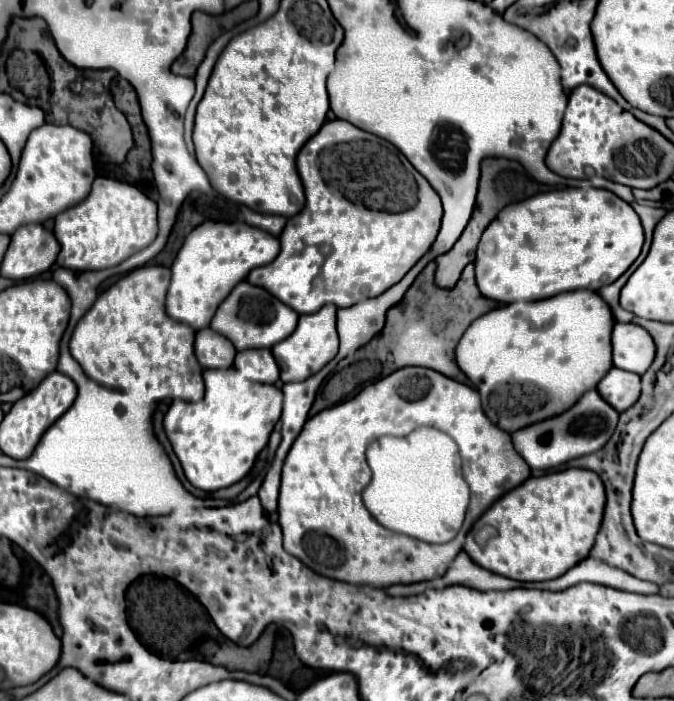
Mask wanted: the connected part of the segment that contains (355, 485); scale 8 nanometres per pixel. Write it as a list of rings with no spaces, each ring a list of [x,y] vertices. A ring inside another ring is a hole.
[[[408,366],[392,372],[390,376],[368,384],[354,398],[326,408],[306,420],[302,434],[294,440],[282,468],[282,486],[278,498],[278,522],[284,532],[284,550],[296,556],[314,572],[336,578],[350,584],[372,584],[372,586],[392,586],[392,584],[412,584],[422,582],[424,578],[436,578],[436,574],[444,574],[454,556],[462,550],[464,536],[472,528],[472,524],[482,516],[482,512],[504,496],[508,490],[516,488],[530,476],[528,464],[516,456],[516,450],[510,442],[510,434],[500,430],[496,424],[488,420],[480,406],[480,394],[474,388],[460,384],[436,370]],[[418,426],[434,426],[454,438],[462,456],[462,476],[470,486],[470,506],[466,512],[466,520],[456,534],[454,540],[446,544],[428,544],[406,534],[392,532],[380,526],[362,502],[362,490],[368,486],[372,472],[366,464],[366,448],[370,442],[380,436],[408,436]]]

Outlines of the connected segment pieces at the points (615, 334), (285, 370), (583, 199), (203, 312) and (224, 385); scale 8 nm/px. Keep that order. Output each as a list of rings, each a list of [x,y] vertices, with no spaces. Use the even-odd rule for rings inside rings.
[[[614,324],[612,330],[612,360],[616,368],[634,374],[644,374],[654,360],[652,336],[636,324]]]
[[[328,304],[316,314],[304,314],[298,320],[298,328],[272,348],[272,354],[280,366],[282,382],[302,382],[308,376],[322,370],[338,354],[338,334],[336,334],[336,306]]]
[[[562,186],[561,189],[528,197],[528,200],[508,204],[484,230],[474,264],[478,288],[486,298],[510,304],[520,300],[544,300],[580,288],[596,290],[596,286],[600,288],[618,280],[640,256],[644,232],[640,218],[636,218],[628,202],[600,188]]]
[[[204,222],[184,240],[172,262],[172,280],[166,294],[166,314],[182,324],[202,330],[230,290],[246,280],[248,272],[276,258],[280,242],[276,236],[244,222]]]
[[[234,368],[204,370],[206,396],[200,402],[174,400],[164,416],[164,432],[182,464],[188,482],[206,492],[240,482],[258,452],[268,444],[270,432],[282,412],[282,390],[248,382]]]

